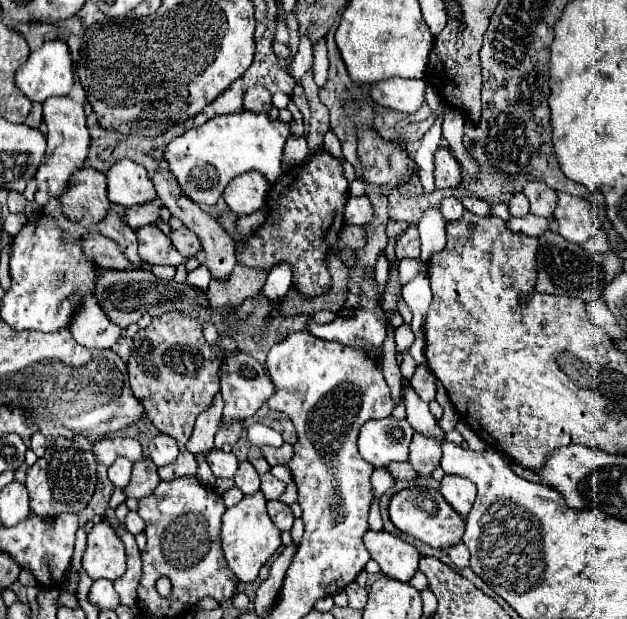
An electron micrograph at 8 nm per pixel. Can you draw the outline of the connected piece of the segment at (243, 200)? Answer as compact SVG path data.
M252 170L235 177L225 188L223 198L235 214L243 216L261 209L270 189L266 178Z

